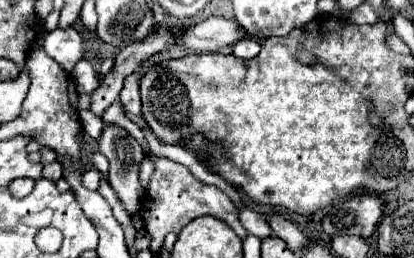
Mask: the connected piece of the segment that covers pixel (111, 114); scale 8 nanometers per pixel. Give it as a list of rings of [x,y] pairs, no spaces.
[[[116,100],[103,114],[102,119],[107,123],[113,123],[126,129],[140,145],[147,143],[142,130],[133,123],[124,113],[121,102]]]

